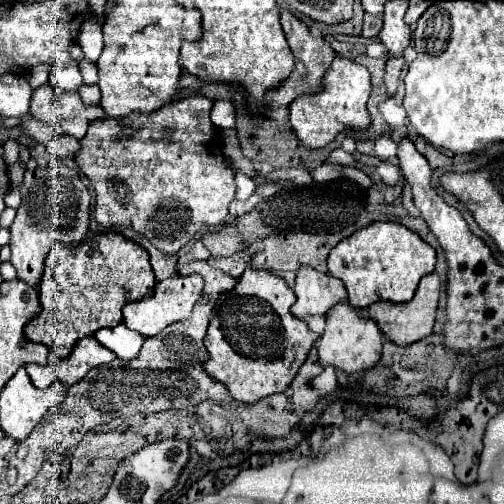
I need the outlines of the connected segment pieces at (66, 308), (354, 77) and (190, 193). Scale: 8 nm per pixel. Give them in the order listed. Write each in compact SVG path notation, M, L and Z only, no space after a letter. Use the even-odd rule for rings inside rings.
M100 233L76 247L56 243L40 283L42 311L28 321L24 333L32 341L48 345L54 359L64 359L80 337L94 335L100 327L116 327L122 321L120 309L126 297L128 301L148 297L154 285L156 279L146 249L122 233Z
M336 55L332 65L328 67L322 89L312 95L300 95L290 105L290 125L296 131L298 139L308 149L318 149L328 145L336 139L336 135L348 127L366 129L370 125L370 115L366 109L366 101L370 97L372 85L370 85L370 73L366 67L358 65L352 59L344 59L342 55Z
M192 95L188 99L182 101L174 101L170 105L160 107L158 111L152 113L132 113L128 119L116 119L116 117L108 117L106 121L92 121L88 125L88 133L80 139L80 151L74 155L74 161L78 165L78 169L90 179L94 191L96 191L96 209L94 209L94 219L102 225L102 227L120 227L126 223L132 223L132 229L142 233L144 237L148 237L160 251L164 253L176 253L180 247L184 247L198 231L200 227L208 227L208 225L220 225L224 221L224 217L228 215L228 205L234 199L234 169L230 167L230 163L226 161L226 157L220 151L220 139L216 141L216 127L210 121L210 109L212 109L212 101L208 97L202 95ZM124 127L130 127L130 135L124 135Z

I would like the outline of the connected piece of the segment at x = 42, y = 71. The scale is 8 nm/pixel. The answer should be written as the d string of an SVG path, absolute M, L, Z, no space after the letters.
M38 64L34 66L27 74L27 80L32 88L37 88L48 81L50 66L47 64Z

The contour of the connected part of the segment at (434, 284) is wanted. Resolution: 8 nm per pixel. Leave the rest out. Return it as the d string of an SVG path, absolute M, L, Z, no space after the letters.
M438 273L424 275L416 295L408 303L392 303L392 301L378 301L368 307L368 315L378 323L380 331L392 339L396 345L410 345L414 341L420 341L428 337L434 331L436 323L436 311L438 311L438 299L440 299L440 277Z

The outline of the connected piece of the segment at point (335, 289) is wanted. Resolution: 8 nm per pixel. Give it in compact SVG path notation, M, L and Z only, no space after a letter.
M302 265L296 271L292 289L296 293L296 303L290 311L300 319L306 315L326 315L336 303L346 301L344 283L310 265Z

